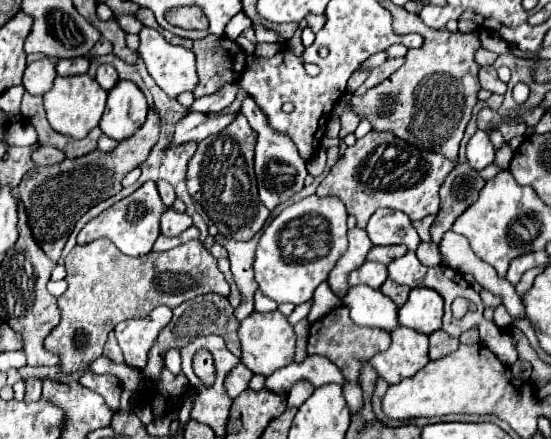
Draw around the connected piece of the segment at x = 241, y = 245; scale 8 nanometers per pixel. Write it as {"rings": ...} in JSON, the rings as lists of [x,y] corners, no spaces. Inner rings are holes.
{"rings":[[[260,230],[248,242],[236,242],[236,240],[224,238],[220,234],[214,236],[214,240],[226,248],[228,260],[232,264],[232,274],[236,278],[240,294],[244,296],[244,302],[234,310],[234,316],[238,320],[242,320],[242,318],[246,318],[248,314],[254,312],[254,292],[256,292],[258,286],[256,286],[256,280],[254,280],[252,264],[254,264],[254,252],[256,252],[256,246],[258,246],[258,240],[260,240],[260,234],[262,233],[263,230]]]}

